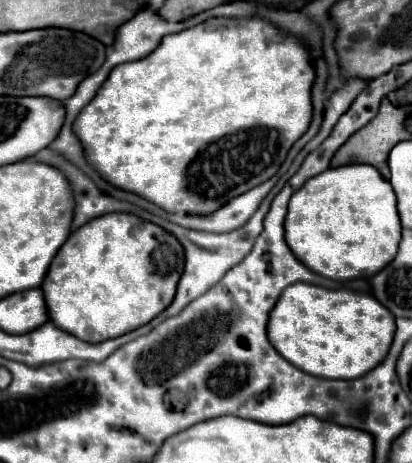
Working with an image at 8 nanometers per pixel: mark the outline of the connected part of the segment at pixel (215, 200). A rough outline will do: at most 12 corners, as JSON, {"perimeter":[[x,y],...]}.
{"perimeter":[[206,19],[76,119],[92,167],[206,215],[312,121],[306,45]]}

